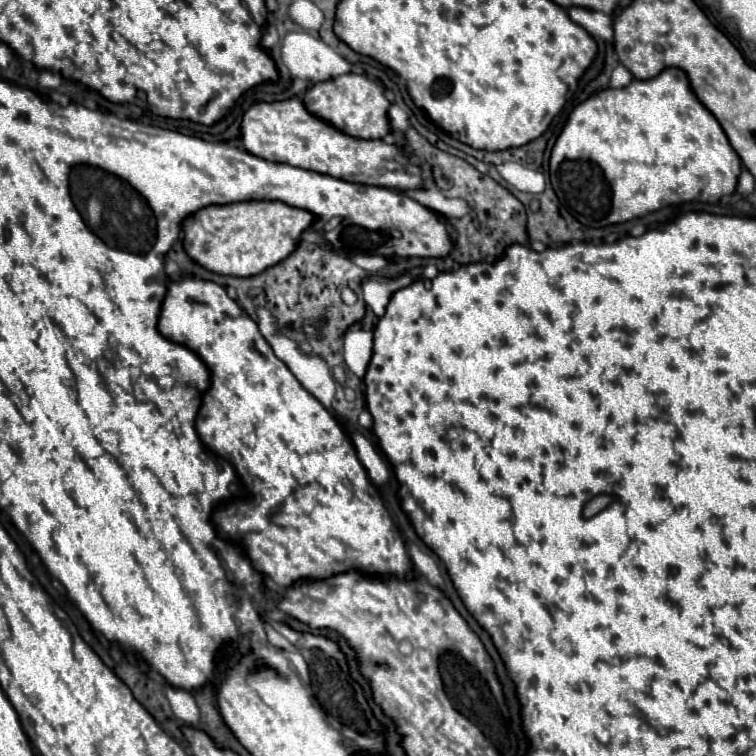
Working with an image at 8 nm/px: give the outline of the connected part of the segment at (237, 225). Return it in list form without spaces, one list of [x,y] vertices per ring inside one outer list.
[[[234,202],[226,206],[206,206],[190,214],[182,222],[182,232],[184,232],[182,246],[194,262],[198,262],[202,268],[210,272],[226,276],[254,276],[264,272],[264,268],[270,268],[272,264],[284,260],[284,256],[288,256],[288,252],[296,248],[296,240],[304,230],[310,228],[312,222],[314,216],[310,212],[292,208],[284,202]]]

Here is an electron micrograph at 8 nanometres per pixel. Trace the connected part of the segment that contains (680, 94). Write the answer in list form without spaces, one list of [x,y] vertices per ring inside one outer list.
[[[666,68],[662,74],[658,74],[652,80],[632,80],[630,86],[620,88],[620,90],[614,90],[614,88],[600,90],[598,94],[594,94],[586,102],[578,104],[572,110],[562,134],[558,136],[554,150],[552,150],[552,156],[550,156],[550,182],[552,182],[552,188],[558,196],[558,200],[580,224],[590,226],[590,228],[606,228],[606,226],[622,224],[622,222],[628,222],[634,218],[642,218],[642,216],[656,212],[664,206],[672,206],[672,204],[680,204],[680,202],[718,202],[722,196],[732,194],[736,190],[740,172],[742,172],[742,162],[736,156],[736,152],[732,150],[732,146],[728,144],[724,130],[720,128],[718,120],[696,98],[686,72],[680,68]]]

